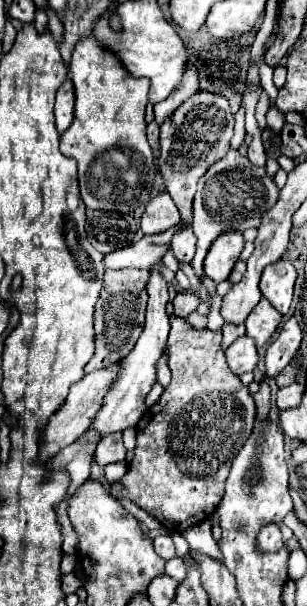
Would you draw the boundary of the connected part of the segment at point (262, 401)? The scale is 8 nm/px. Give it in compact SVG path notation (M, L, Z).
M262 383L260 385L260 391L254 393L254 399L256 399L256 409L258 409L258 415L264 419L268 415L268 409L270 409L270 387L268 383Z

